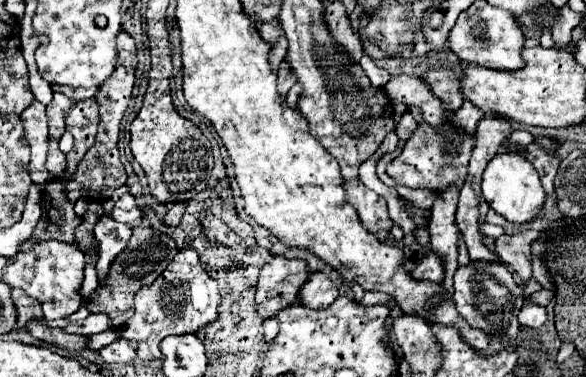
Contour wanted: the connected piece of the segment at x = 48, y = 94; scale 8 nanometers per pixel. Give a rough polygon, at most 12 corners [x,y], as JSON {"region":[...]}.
{"region":[[35,59],[27,61],[35,99],[49,105],[51,85],[37,73]]}

